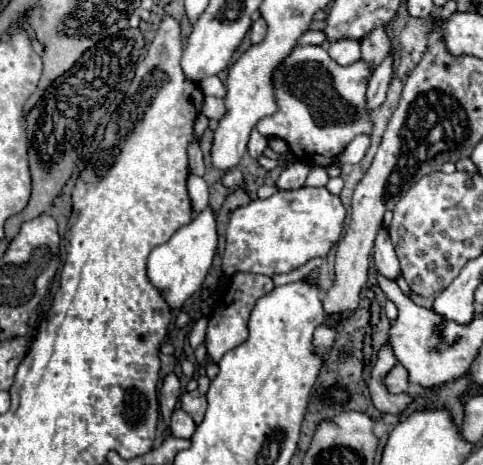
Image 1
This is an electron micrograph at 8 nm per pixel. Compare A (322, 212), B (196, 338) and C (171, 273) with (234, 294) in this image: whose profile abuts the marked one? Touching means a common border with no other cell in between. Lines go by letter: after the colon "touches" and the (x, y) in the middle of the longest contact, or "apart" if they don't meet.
A: touches (250, 272)
B: touches (206, 330)
C: apart

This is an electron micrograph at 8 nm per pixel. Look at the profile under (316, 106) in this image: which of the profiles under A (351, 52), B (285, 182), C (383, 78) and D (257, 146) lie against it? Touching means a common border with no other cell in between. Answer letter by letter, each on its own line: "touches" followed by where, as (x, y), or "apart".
A: touches (338, 62)
B: touches (304, 163)
C: touches (366, 92)
D: touches (261, 133)

